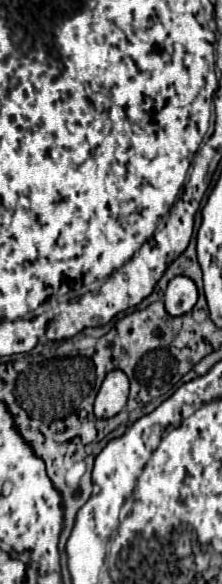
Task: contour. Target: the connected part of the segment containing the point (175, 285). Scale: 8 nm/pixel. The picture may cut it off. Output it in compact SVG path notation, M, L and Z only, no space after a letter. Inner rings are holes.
M184 275L174 277L168 283L168 289L164 293L166 313L172 317L180 317L180 315L188 313L196 305L196 297L198 297L198 289L192 279L188 279Z

